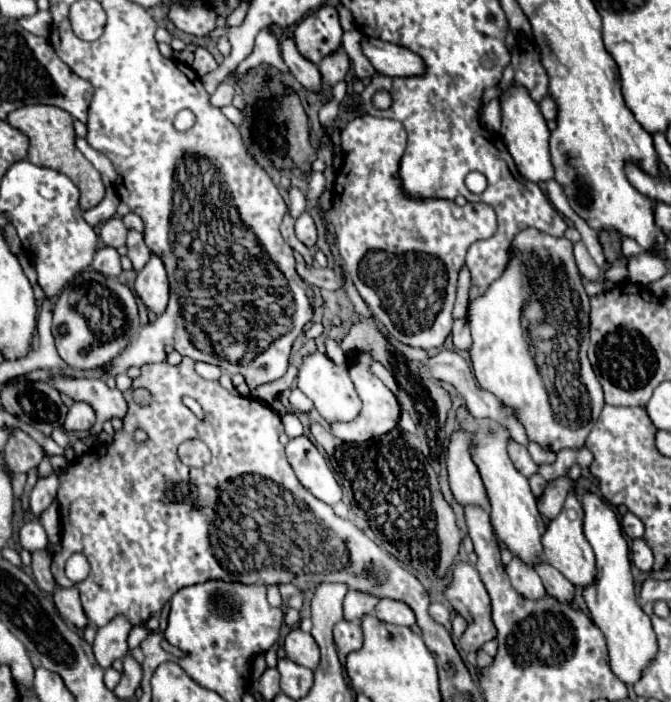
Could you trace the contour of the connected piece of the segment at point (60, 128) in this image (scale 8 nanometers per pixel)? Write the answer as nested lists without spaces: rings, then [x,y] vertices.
[[[33,104],[33,106],[23,106],[17,108],[9,114],[7,122],[27,134],[29,138],[29,152],[27,158],[29,162],[45,168],[53,168],[73,180],[73,184],[81,192],[81,202],[79,206],[83,210],[89,210],[97,206],[103,196],[105,196],[105,186],[101,182],[101,174],[95,170],[95,166],[75,148],[75,130],[73,130],[73,116],[69,112],[57,108],[57,106],[47,106],[47,104]]]

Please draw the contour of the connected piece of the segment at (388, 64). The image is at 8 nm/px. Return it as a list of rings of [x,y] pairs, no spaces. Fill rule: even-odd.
[[[363,36],[361,52],[369,58],[373,68],[385,76],[415,76],[425,68],[421,58],[411,50],[391,42],[381,42],[379,38]]]

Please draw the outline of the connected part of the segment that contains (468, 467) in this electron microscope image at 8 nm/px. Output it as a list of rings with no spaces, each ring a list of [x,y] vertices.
[[[461,430],[455,432],[451,438],[449,456],[447,456],[449,486],[455,500],[461,506],[477,504],[479,508],[489,510],[489,498],[487,498],[485,486],[481,482],[481,476],[469,452],[469,440],[471,440],[471,434],[461,432]]]

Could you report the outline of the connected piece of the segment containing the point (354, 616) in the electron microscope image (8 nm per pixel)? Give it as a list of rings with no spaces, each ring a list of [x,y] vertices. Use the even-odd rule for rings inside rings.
[[[349,590],[343,602],[343,612],[345,612],[345,620],[353,622],[353,620],[361,620],[361,616],[365,614],[373,614],[373,608],[377,606],[379,598],[371,596],[371,594],[363,594],[357,590]]]

